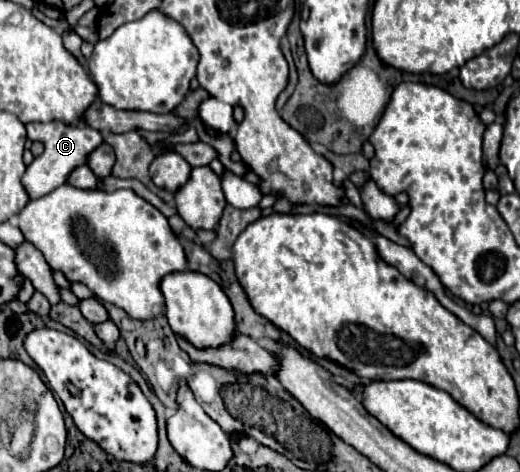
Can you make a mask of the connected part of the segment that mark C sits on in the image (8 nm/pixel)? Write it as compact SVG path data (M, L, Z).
M29 122L27 126L27 136L31 141L39 141L44 145L44 152L41 156L37 156L29 166L27 172L23 176L23 186L29 192L29 198L35 196L45 196L47 192L55 190L57 186L65 184L69 174L77 168L87 164L89 154L99 148L103 144L103 136L101 132L89 128L89 126L71 126L71 124L63 124L63 122L55 122L55 124L43 124L43 122Z

